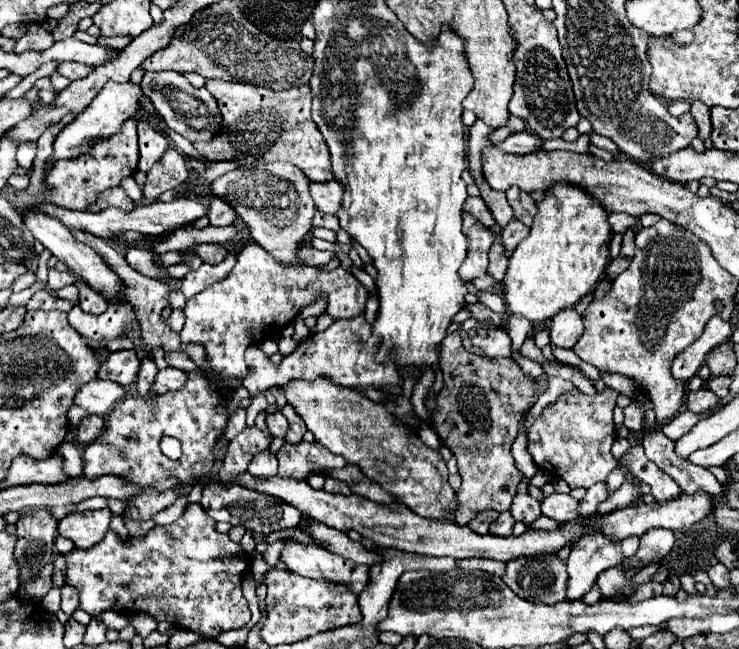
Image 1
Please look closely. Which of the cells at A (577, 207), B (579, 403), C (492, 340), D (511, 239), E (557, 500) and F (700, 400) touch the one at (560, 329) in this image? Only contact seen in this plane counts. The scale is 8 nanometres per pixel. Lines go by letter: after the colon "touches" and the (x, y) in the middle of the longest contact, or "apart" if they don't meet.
A: touches (557, 313)
B: apart
C: apart
D: apart
E: apart
F: apart

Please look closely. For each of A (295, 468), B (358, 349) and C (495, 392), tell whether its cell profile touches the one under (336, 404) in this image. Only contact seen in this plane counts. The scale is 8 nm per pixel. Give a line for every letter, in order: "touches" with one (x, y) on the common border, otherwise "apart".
A: touches (331, 451)
B: touches (315, 378)
C: touches (455, 507)

